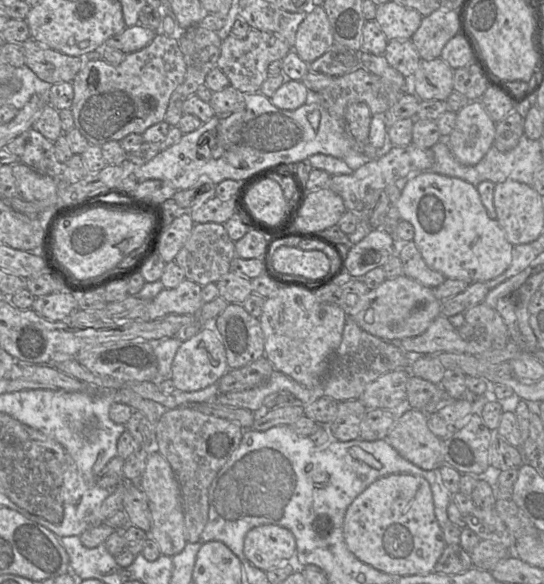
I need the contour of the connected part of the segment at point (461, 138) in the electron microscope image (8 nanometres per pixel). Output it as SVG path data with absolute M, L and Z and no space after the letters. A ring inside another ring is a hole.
M471 101L456 113L452 132L443 139L458 162L473 166L493 146L495 125L481 101Z

